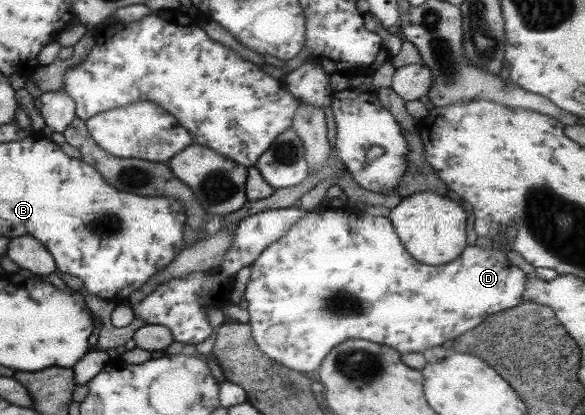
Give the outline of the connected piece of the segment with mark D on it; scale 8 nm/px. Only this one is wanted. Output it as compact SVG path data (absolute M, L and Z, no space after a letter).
M324 208L318 214L313 211L306 211L302 218L288 229L284 236L276 242L268 245L264 251L258 255L258 258L250 265L250 276L244 288L244 300L247 302L248 322L252 338L258 346L261 353L266 354L270 360L286 366L296 372L308 372L315 374L322 358L336 344L348 339L360 339L376 344L386 345L401 355L408 352L424 352L424 350L440 346L446 340L452 340L478 326L484 318L492 313L506 310L522 303L522 293L524 293L524 283L526 283L526 274L518 267L509 264L503 250L496 250L494 246L490 249L481 249L476 245L466 246L460 252L458 258L452 262L444 263L444 266L424 266L424 263L416 262L407 252L400 242L397 234L394 232L392 223L385 216L372 216L361 210L350 208Z

